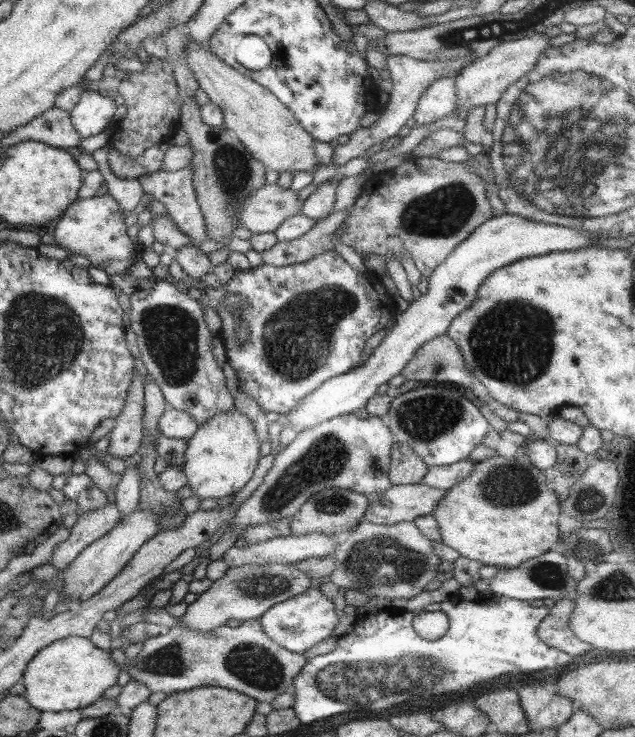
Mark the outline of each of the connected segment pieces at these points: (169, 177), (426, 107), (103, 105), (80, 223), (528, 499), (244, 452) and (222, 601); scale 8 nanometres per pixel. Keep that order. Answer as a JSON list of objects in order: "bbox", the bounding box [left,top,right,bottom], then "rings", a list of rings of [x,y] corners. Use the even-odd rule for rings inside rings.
[{"bbox":[137,161,207,242],"rings":[[[191,161],[180,171],[163,172],[157,170],[148,175],[139,176],[137,179],[139,184],[141,184],[140,188],[144,194],[150,195],[157,202],[163,204],[163,208],[167,210],[168,217],[179,228],[181,234],[185,234],[187,238],[191,238],[196,242],[201,242],[201,240],[207,240],[205,221],[203,221],[201,209],[196,202],[196,195],[194,194],[190,176]]]},{"bbox":[412,76,457,125],"rings":[[[443,76],[434,80],[419,97],[417,108],[412,114],[416,125],[431,124],[453,114],[457,107],[454,77]]]},{"bbox":[69,88,121,138],"rings":[[[83,88],[79,100],[69,111],[71,124],[79,138],[99,134],[110,122],[114,122],[121,109],[115,106],[113,97]]]},{"bbox":[52,193,141,270],"rings":[[[107,193],[99,198],[93,196],[77,199],[57,218],[52,233],[54,244],[65,247],[69,254],[85,256],[91,267],[104,270],[107,262],[123,260],[135,249],[141,249],[137,242],[132,243],[129,236],[125,234],[131,218],[123,218],[123,214],[129,215],[125,210],[121,210],[119,204],[115,203]]]},{"bbox":[432,455,559,570],"rings":[[[496,455],[477,461],[471,473],[446,490],[439,499],[432,516],[438,524],[441,543],[465,556],[477,560],[483,566],[495,566],[498,570],[515,568],[521,563],[550,551],[558,541],[557,518],[559,506],[555,491],[549,490],[550,484],[546,472],[534,468],[529,462],[517,462],[511,457]]]},{"bbox":[182,410,259,498],"rings":[[[237,410],[213,416],[205,425],[198,426],[197,431],[188,440],[185,449],[185,462],[182,472],[187,479],[187,486],[197,498],[213,498],[235,494],[249,480],[259,456],[259,445],[251,421]]]},{"bbox":[179,563,309,632],"rings":[[[255,563],[227,568],[221,578],[213,581],[207,590],[188,604],[188,609],[179,617],[179,626],[197,632],[209,632],[213,628],[225,626],[229,618],[240,621],[258,618],[274,604],[303,594],[309,586],[309,578],[293,564]]]}]

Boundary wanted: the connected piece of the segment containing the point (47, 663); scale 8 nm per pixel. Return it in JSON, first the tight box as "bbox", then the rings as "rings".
{"bbox":[21,636,119,713],"rings":[[[83,636],[59,638],[39,649],[27,663],[21,679],[24,686],[22,696],[29,706],[39,710],[40,713],[80,709],[97,701],[104,690],[116,684],[119,669],[117,664],[111,660],[109,649],[101,650],[97,646],[93,646],[89,638]]]}

